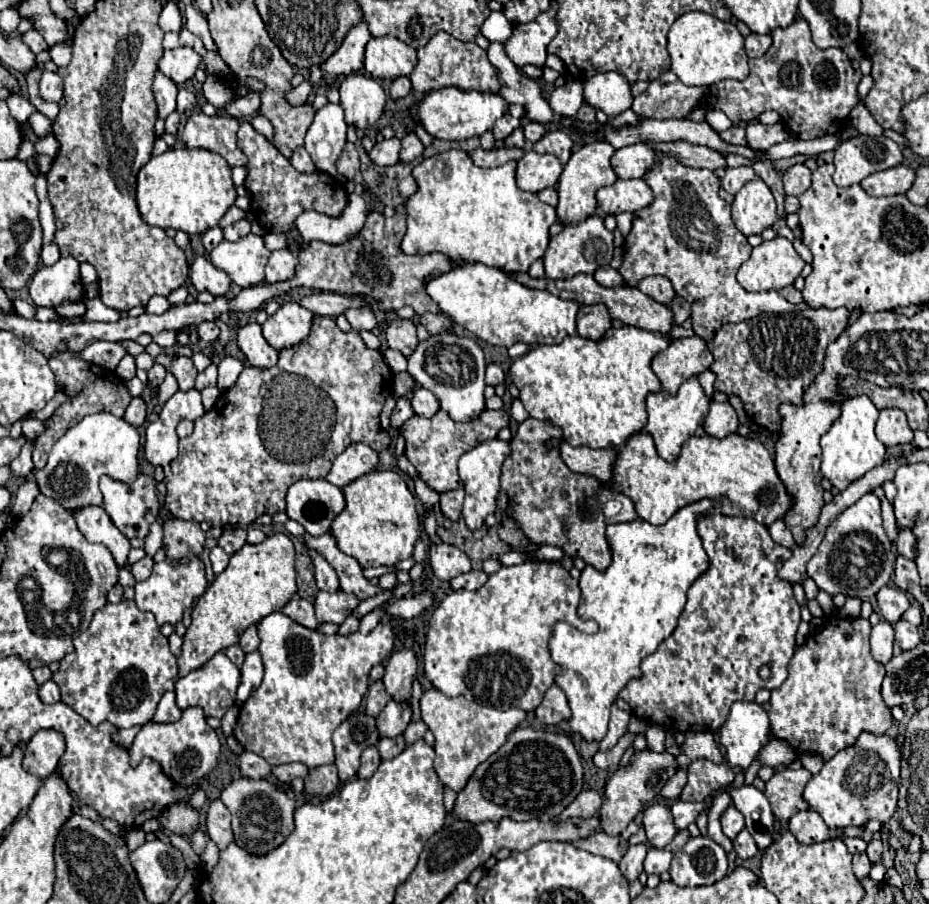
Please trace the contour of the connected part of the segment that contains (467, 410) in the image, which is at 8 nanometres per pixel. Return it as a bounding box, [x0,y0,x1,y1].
[406,331,486,421]

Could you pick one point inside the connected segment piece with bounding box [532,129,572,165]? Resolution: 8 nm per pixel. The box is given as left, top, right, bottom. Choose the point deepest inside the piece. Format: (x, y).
(558, 143)

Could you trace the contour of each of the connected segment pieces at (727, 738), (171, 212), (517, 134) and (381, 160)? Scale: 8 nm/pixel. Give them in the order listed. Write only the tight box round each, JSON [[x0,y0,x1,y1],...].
[[718,701,770,787],[136,149,236,235],[498,127,526,149],[368,137,400,167]]

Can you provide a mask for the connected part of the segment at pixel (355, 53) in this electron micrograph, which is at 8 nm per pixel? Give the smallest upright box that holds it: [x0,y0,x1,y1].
[322,21,372,83]

